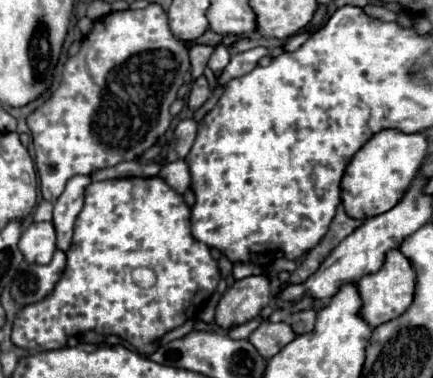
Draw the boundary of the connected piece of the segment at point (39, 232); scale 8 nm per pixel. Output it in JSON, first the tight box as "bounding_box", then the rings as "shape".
{"bounding_box":[19,222,55,264],"shape":[[[33,222],[19,240],[19,250],[27,262],[49,264],[55,248],[55,226],[51,222]]]}

